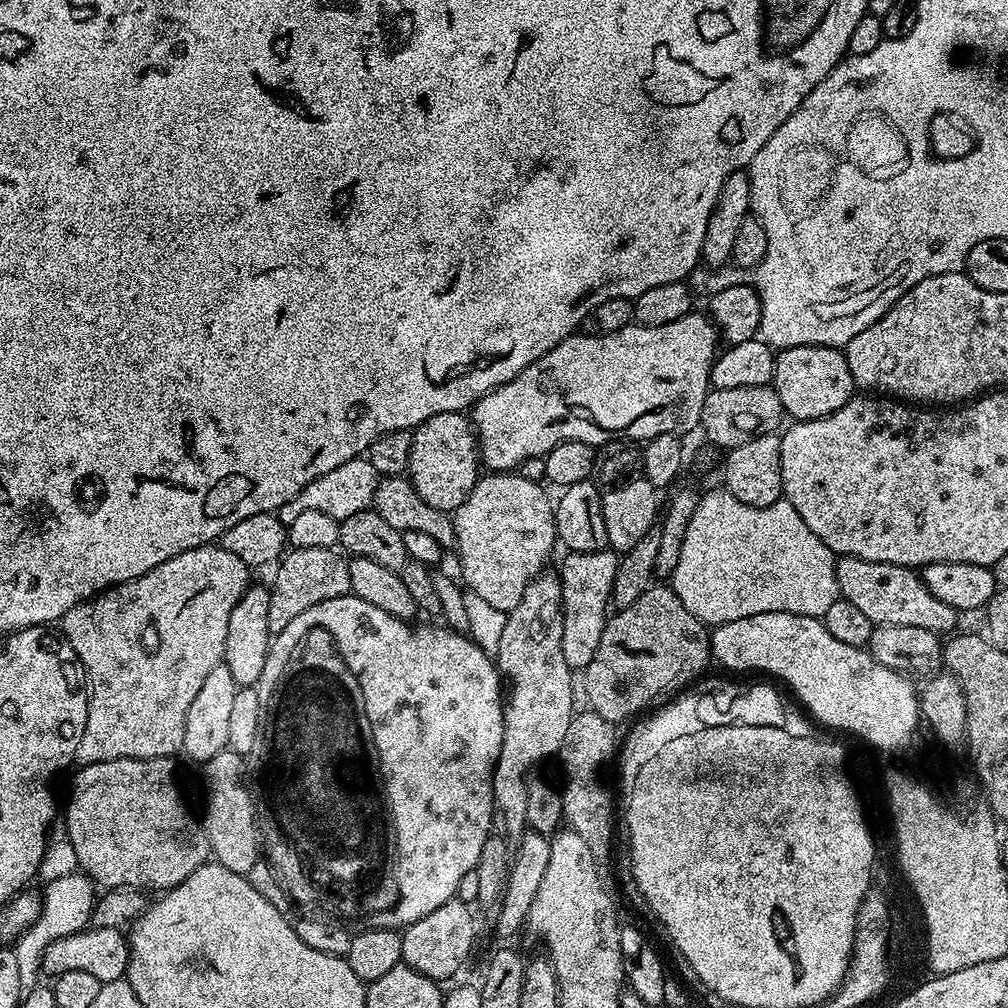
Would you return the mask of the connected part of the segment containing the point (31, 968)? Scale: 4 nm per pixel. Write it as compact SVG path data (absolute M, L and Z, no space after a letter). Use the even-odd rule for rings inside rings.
M79 871L71 872L63 878L56 878L54 882L43 887L41 895L43 906L39 918L35 920L34 926L28 928L15 941L12 948L17 959L21 991L25 992L39 985L41 956L46 946L58 938L81 932L89 925L96 901L93 889L95 890L95 887L91 877Z

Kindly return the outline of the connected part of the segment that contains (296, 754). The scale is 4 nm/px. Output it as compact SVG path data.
M351 594L343 596L342 598L330 598L326 602L318 602L318 606L310 606L310 610L305 610L303 614L298 614L298 618L294 618L294 622L290 622L285 630L275 633L268 647L268 654L266 658L266 665L263 666L262 674L259 682L256 685L259 694L259 726L258 735L254 738L254 747L250 750L250 754L246 757L247 771L248 768L252 771L252 776L249 775L245 788L250 798L248 809L252 811L252 815L257 820L257 833L262 835L261 847L263 855L270 864L272 872L275 874L278 884L291 897L293 903L300 905L306 900L306 880L305 872L300 866L300 856L297 850L290 844L288 837L278 831L280 822L277 814L294 814L294 826L298 830L310 830L310 844L314 848L322 848L322 856L324 860L316 860L312 864L312 872L316 876L320 876L325 872L330 879L334 880L334 896L336 898L336 908L340 912L341 923L345 927L352 930L368 931L370 929L393 929L403 930L409 924L418 922L418 918L422 918L426 914L430 914L434 910L438 910L438 906L442 906L447 900L453 899L459 890L459 883L462 876L467 871L475 869L478 858L482 854L482 846L486 846L488 837L493 831L494 825L494 805L492 803L492 786L490 777L492 775L493 767L496 763L496 758L502 750L502 734L504 733L504 702L505 697L502 695L502 677L500 669L493 657L482 649L469 638L465 633L454 632L447 626L439 626L440 628L415 628L415 623L400 620L394 614L386 614L386 610L380 610L378 606L372 606L370 602L366 602L362 598L353 596Z

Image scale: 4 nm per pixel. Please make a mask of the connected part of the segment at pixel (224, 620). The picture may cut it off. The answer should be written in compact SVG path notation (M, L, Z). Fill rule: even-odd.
M219 543L203 544L197 548L186 550L158 566L154 566L154 570L150 570L138 578L127 580L121 584L113 584L111 588L106 588L103 592L97 592L92 599L75 604L66 615L60 617L58 621L59 631L64 639L70 642L76 659L84 667L88 685L86 730L82 734L82 742L78 742L78 750L76 751L76 760L81 765L110 762L122 758L149 760L159 756L175 757L183 749L186 710L190 710L190 702L194 702L194 697L198 695L198 689L202 686L202 682L206 682L210 670L214 670L214 666L218 666L223 661L224 647L226 646L226 626L230 626L230 614L250 587L248 572L250 572L250 565L242 562L242 558L230 554L230 550L221 548Z

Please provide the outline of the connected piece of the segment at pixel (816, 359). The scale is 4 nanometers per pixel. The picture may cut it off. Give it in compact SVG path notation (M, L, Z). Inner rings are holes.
M813 344L786 348L777 355L771 387L775 388L785 413L796 422L832 416L854 396L850 366L843 351Z

